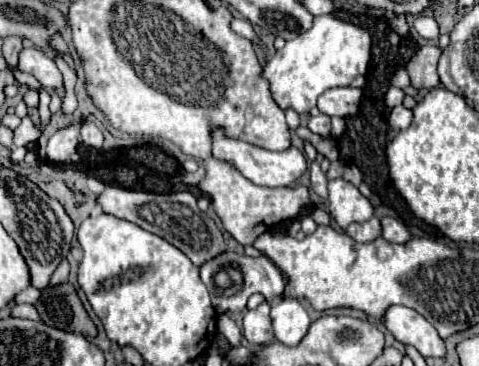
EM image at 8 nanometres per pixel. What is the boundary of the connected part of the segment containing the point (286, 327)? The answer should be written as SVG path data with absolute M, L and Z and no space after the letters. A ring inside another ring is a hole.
M286 297L284 301L274 303L272 311L270 311L270 319L272 319L276 339L290 347L294 347L302 341L302 337L306 335L308 325L310 325L306 307L294 297Z

